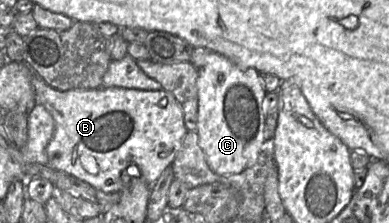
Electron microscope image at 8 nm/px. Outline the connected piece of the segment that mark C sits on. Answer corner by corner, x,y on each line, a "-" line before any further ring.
209,52
206,63
198,69
197,90
196,133
211,170
220,176
230,176
255,165
266,143
263,100
267,92
260,73
254,68
243,69
219,53

